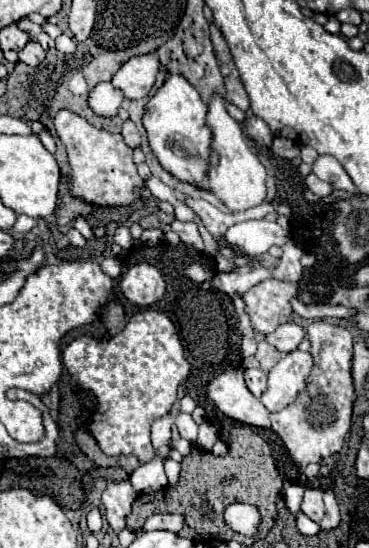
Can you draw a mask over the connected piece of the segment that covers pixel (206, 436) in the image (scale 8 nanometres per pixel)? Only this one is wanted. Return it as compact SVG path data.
M200 423L200 429L198 429L198 439L196 439L196 447L198 449L204 449L204 451L210 451L214 447L214 443L218 441L218 431L214 425L210 423Z

